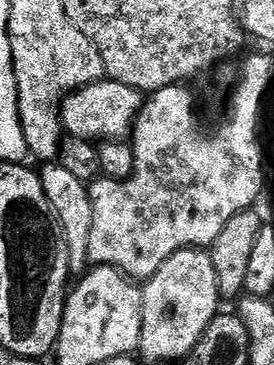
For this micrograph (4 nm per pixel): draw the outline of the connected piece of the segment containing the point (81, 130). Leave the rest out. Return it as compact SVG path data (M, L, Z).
M102 80L93 82L59 103L61 129L68 137L100 144L106 140L125 140L133 133L137 113L143 105L143 94L125 84Z

